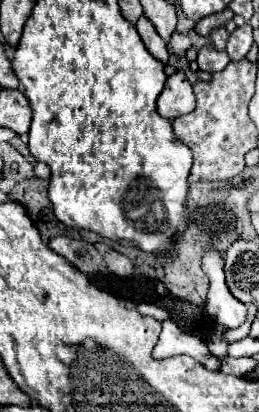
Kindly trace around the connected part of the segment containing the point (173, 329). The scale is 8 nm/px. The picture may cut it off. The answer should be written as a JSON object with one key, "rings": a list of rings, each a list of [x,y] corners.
{"rings":[[[163,320],[161,324],[163,324],[163,330],[161,330],[159,342],[153,350],[155,358],[171,358],[177,354],[187,354],[187,356],[195,358],[197,362],[201,362],[203,366],[207,366],[209,370],[219,370],[219,366],[221,366],[219,358],[215,358],[207,350],[207,344],[203,340],[183,332],[173,320]]]}

